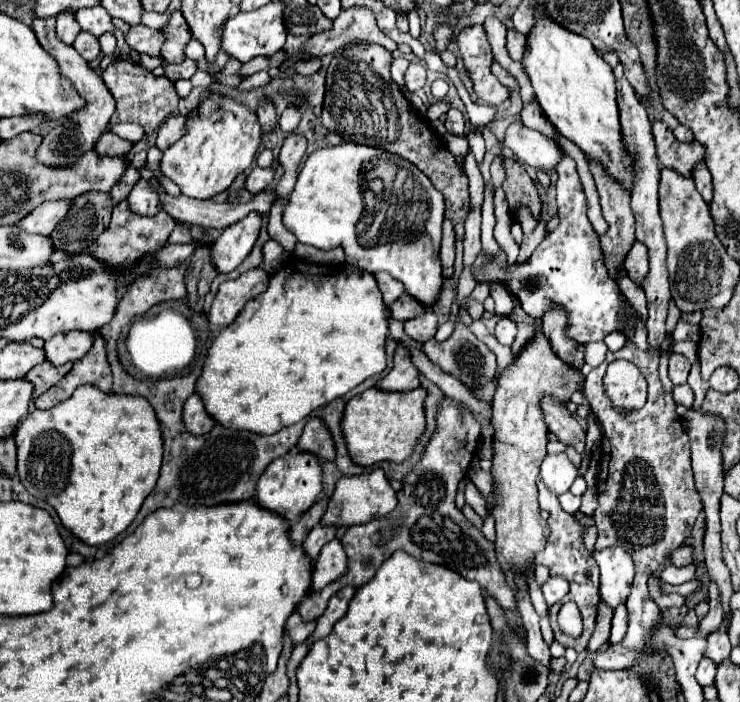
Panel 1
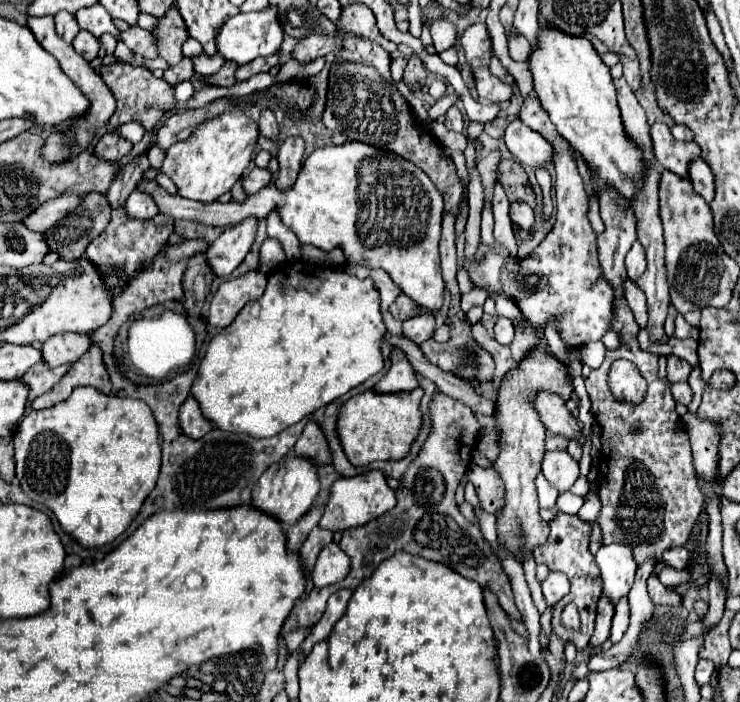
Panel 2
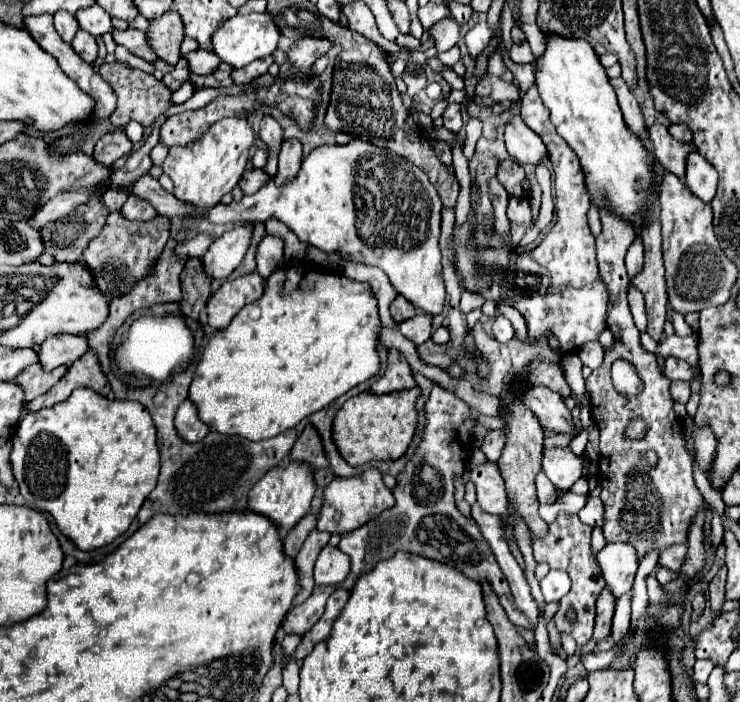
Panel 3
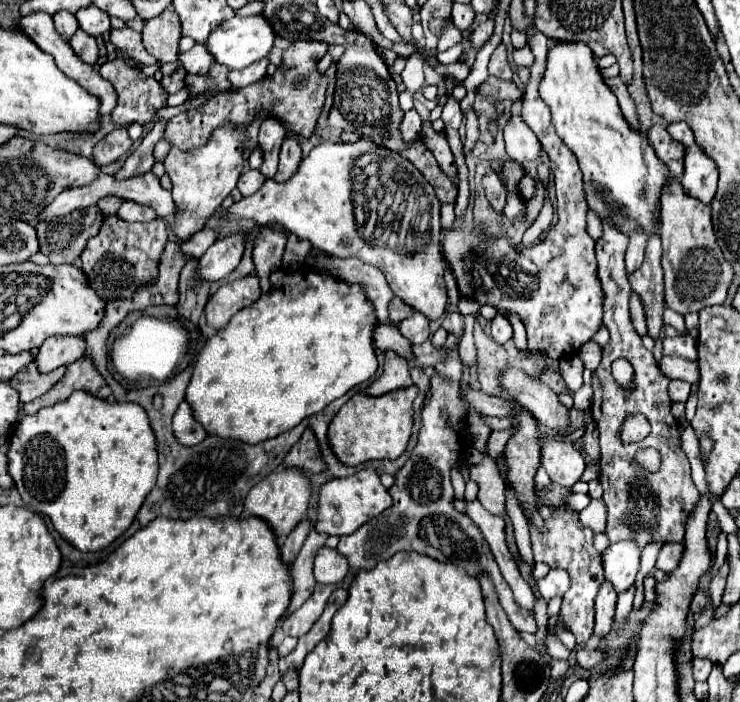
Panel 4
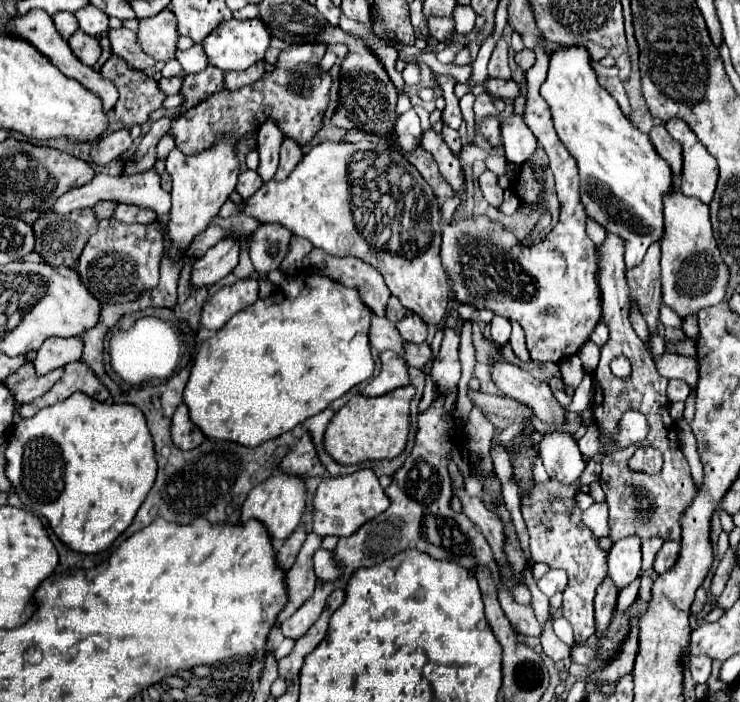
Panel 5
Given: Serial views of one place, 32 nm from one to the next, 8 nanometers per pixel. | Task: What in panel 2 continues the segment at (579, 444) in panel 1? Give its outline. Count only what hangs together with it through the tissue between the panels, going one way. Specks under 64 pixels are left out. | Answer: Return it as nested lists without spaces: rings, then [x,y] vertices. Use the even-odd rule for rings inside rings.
[[[540,390],[540,392],[536,392],[532,406],[540,414],[540,420],[546,426],[546,430],[566,436],[568,440],[574,440],[580,436],[582,430],[580,430],[576,418],[564,406],[564,400],[560,396],[556,396],[548,390]]]

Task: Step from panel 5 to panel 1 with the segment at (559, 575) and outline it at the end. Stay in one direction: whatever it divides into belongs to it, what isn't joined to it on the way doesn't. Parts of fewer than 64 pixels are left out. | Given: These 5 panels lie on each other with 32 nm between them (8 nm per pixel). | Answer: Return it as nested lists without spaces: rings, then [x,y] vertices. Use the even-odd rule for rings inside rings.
[[[550,576],[544,586],[542,586],[544,598],[548,602],[548,606],[560,602],[566,594],[568,594],[568,580],[564,576]]]

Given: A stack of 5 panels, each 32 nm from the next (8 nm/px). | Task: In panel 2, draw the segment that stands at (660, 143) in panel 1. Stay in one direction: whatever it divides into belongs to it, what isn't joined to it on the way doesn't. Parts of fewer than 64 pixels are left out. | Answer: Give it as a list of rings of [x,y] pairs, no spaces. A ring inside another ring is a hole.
[[[652,124],[650,126],[650,138],[652,138],[652,148],[656,150],[654,156],[658,164],[680,178],[688,178],[688,164],[692,158],[700,156],[700,148],[694,142],[678,142],[672,138],[670,128],[666,124]]]

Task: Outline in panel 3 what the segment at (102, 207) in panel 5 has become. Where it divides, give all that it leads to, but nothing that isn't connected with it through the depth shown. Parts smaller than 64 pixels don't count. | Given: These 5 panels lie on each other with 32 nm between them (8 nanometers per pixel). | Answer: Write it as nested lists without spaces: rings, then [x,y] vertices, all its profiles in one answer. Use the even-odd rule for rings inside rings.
[[[116,188],[110,190],[110,192],[106,192],[106,194],[102,196],[102,204],[104,204],[110,212],[120,210],[120,206],[122,206],[124,200],[126,200],[126,194],[124,194],[124,192],[116,192]]]

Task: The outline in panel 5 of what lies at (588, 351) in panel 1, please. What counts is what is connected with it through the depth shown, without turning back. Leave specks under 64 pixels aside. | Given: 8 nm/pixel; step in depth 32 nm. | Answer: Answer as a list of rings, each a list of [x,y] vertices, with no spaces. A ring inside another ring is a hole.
[[[588,342],[588,344],[584,344],[584,346],[580,348],[578,358],[582,360],[582,366],[584,366],[586,370],[594,372],[596,366],[598,366],[598,360],[600,360],[600,348],[598,348],[594,342]]]

